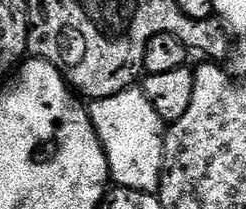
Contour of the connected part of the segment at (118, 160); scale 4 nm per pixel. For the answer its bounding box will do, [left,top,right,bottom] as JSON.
[88,85,167,192]

